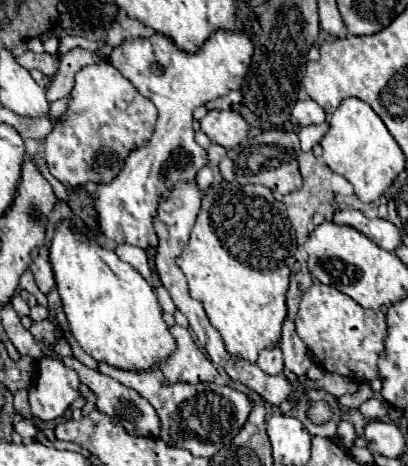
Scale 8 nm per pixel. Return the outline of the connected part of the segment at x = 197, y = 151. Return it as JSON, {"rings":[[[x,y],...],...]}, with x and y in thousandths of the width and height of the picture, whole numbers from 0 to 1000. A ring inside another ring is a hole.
{"rings":[[[610,60],[581,69],[532,64],[473,116],[434,103],[404,73],[331,82],[277,103],[272,137],[282,137],[282,146],[306,159],[306,167],[336,189],[341,202],[370,210],[390,236],[390,258],[360,313],[336,318],[311,335],[292,382],[262,399],[238,399],[243,481],[262,515],[287,524],[316,519],[341,532],[385,528],[390,515],[380,511],[370,476],[380,468],[380,442],[390,442],[390,416],[400,416],[419,391],[439,391],[439,382],[478,382],[488,361],[512,348],[507,326],[473,296],[473,236],[507,223],[512,215],[591,189],[620,120],[620,103],[625,94]],[[380,142],[390,155],[375,150]]]}

